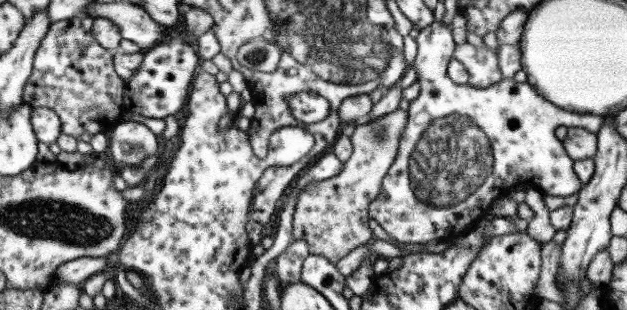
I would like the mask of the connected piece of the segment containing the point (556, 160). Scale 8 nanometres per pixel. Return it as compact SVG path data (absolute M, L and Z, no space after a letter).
M434 21L432 24L420 30L419 35L415 39L417 42L417 55L413 62L413 67L416 69L417 81L420 84L419 96L414 99L408 106L408 120L403 128L399 149L392 166L388 169L387 175L383 178L381 195L370 203L369 218L375 220L384 228L384 230L398 242L410 244L427 244L431 240L440 240L451 243L454 239L467 233L467 228L473 228L481 220L485 219L485 214L490 210L494 200L504 197L514 190L517 186L527 186L527 188L536 188L541 190L544 195L550 196L570 196L576 194L581 190L583 184L580 182L578 176L575 175L573 169L574 161L566 154L563 142L560 141L554 131L558 126L585 128L588 132L598 134L602 128L603 116L596 114L578 114L577 112L568 112L543 96L540 96L530 84L527 82L515 82L513 79L503 79L500 83L489 87L478 88L468 84L456 84L448 77L448 65L453 59L453 52L455 51L455 42L453 39L452 27L440 21Z

